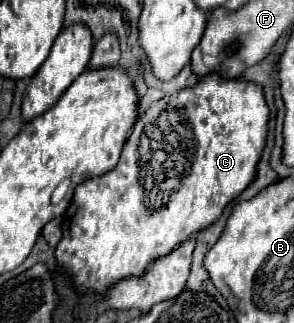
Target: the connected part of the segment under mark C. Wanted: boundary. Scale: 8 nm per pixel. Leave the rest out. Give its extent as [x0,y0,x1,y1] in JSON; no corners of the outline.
[55,73,269,293]

